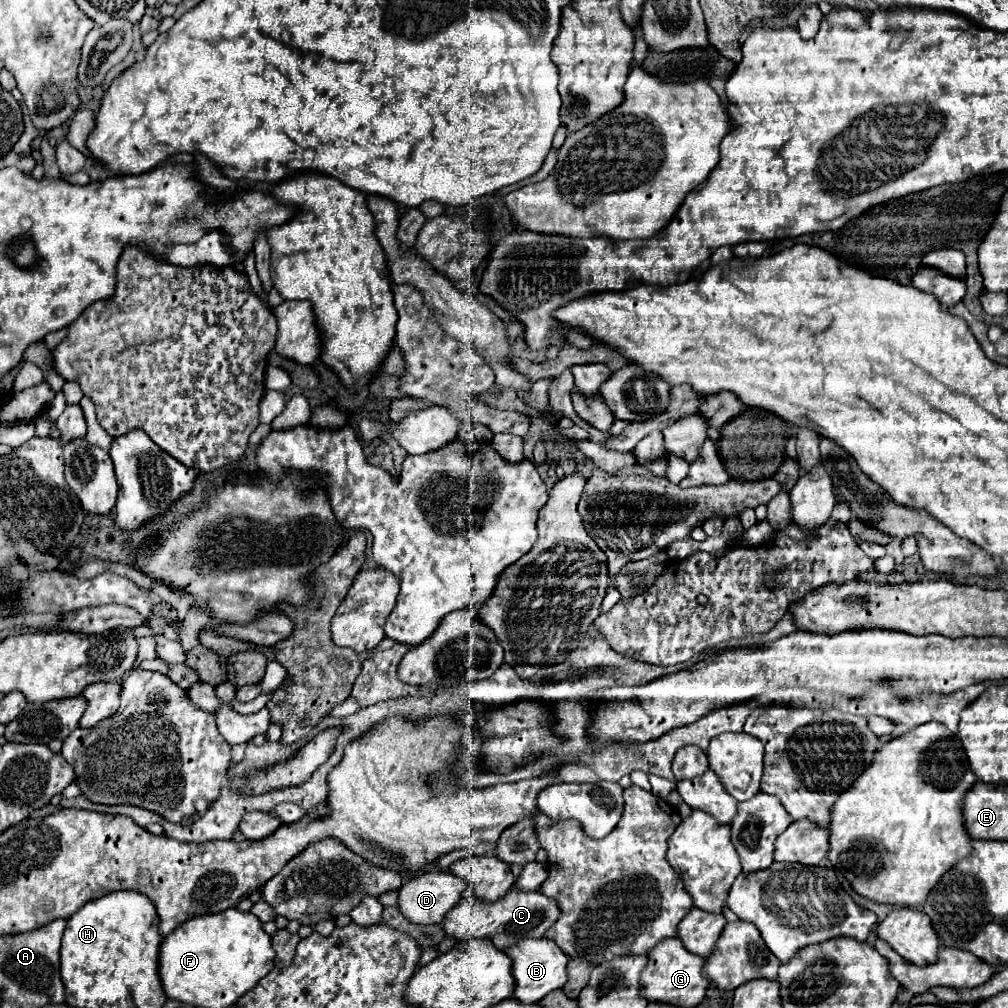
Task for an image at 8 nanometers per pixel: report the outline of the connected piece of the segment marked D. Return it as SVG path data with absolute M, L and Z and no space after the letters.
M425 872L407 880L399 890L399 910L413 924L439 924L445 914L463 898L467 882L449 872Z

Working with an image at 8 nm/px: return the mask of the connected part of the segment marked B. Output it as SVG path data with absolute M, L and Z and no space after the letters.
M547 938L541 940L519 940L519 944L513 944L505 950L505 954L513 962L513 978L515 978L515 1000L525 1004L535 1004L543 996L547 996L553 990L563 988L567 982L567 962L569 958L559 950L559 946Z

